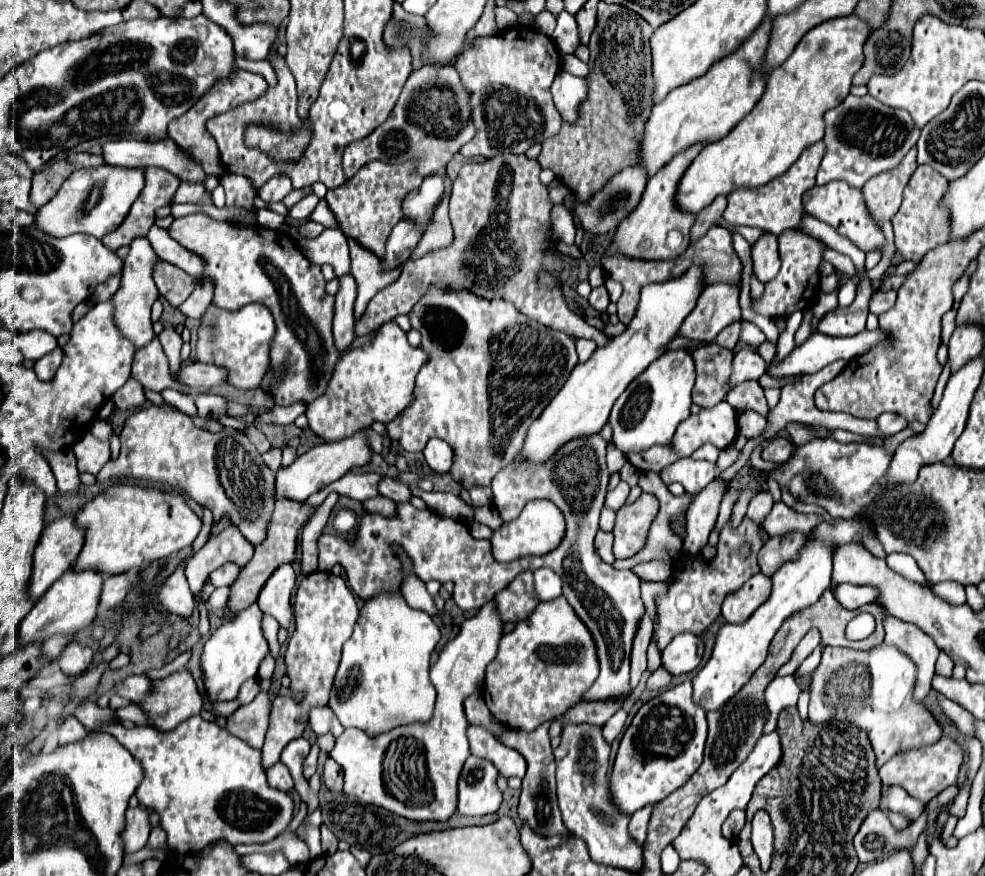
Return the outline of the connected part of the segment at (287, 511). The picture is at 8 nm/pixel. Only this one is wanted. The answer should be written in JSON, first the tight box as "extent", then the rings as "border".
{"extent":[226,499,316,611],"border":[[[278,499],[276,501],[274,517],[272,517],[272,523],[268,527],[268,535],[266,535],[264,543],[260,543],[254,549],[252,561],[240,571],[238,581],[230,587],[230,603],[226,607],[228,611],[242,611],[244,607],[250,607],[252,603],[256,603],[258,593],[260,593],[260,587],[264,587],[264,583],[270,579],[272,571],[276,571],[276,567],[280,567],[280,563],[294,563],[296,561],[298,533],[310,521],[310,517],[314,513],[316,513],[316,507],[310,507],[306,503],[288,501],[288,499]]]}

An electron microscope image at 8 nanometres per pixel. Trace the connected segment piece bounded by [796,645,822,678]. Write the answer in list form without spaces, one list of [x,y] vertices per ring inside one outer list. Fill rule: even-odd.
[[[818,645],[816,649],[809,655],[802,665],[797,669],[796,675],[798,678],[803,678],[809,674],[811,674],[816,667],[819,665],[820,659],[821,659],[821,651],[822,651],[822,646]]]

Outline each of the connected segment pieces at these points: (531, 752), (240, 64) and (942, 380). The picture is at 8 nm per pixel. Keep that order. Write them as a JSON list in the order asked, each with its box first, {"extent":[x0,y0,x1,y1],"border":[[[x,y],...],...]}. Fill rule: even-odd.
[{"extent":[494,723,568,835],"border":[[[544,723],[530,733],[520,731],[520,729],[506,729],[494,737],[502,741],[504,745],[516,749],[526,759],[526,765],[528,765],[526,777],[522,779],[522,793],[520,793],[520,803],[518,803],[520,819],[524,819],[540,835],[566,835],[568,829],[562,823],[562,815],[560,815],[558,801],[556,801],[556,779],[554,779],[556,763],[554,763],[554,755],[550,749],[548,725],[550,723]]]},{"extent":[235,53,277,86],"border":[[[235,53],[235,67],[262,75],[270,86],[277,83],[276,74],[268,60],[249,61]]]},{"extent":[931,362,950,410],"border":[[[947,362],[944,366],[943,366],[943,370],[942,373],[938,379],[938,383],[936,385],[935,391],[934,391],[934,395],[931,401],[931,405],[932,405],[932,409],[935,410],[938,405],[939,402],[942,398],[945,386],[947,384],[947,381],[949,380],[950,377],[950,364]]]}]

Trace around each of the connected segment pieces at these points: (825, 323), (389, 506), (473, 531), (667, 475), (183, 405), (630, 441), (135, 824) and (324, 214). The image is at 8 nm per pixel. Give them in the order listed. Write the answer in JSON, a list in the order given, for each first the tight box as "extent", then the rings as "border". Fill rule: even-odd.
[{"extent":[818,279,872,337],"border":[[[862,279],[858,283],[858,295],[852,301],[852,305],[836,307],[828,311],[818,323],[818,333],[832,335],[832,337],[850,337],[864,331],[870,297],[872,297],[870,281]]]},{"extent":[362,497,394,517],"border":[[[372,497],[372,499],[366,499],[362,503],[362,507],[368,511],[368,513],[380,513],[380,515],[386,515],[386,517],[392,517],[394,515],[394,503],[390,499],[384,499],[384,497]]]},{"extent":[470,523,492,539],"border":[[[472,523],[470,525],[470,535],[474,537],[474,539],[490,539],[492,537],[492,529],[490,527],[486,527],[486,525],[482,525],[482,523]]]},{"extent":[660,459,718,495],"border":[[[680,459],[660,473],[666,485],[678,481],[690,495],[700,493],[716,475],[718,475],[716,465],[712,465],[710,461],[694,461],[694,459]]]},{"extent":[162,389,197,415],"border":[[[168,389],[168,391],[162,391],[162,397],[164,397],[164,401],[166,401],[168,405],[176,407],[176,409],[182,411],[184,415],[197,415],[196,407],[192,407],[192,399],[188,399],[186,395],[180,395],[180,393]]]},{"extent":[610,351,694,453],"border":[[[666,351],[644,373],[640,373],[626,391],[616,399],[610,425],[614,431],[614,445],[622,453],[638,453],[654,445],[668,445],[680,421],[690,417],[692,387],[694,387],[694,363],[690,351]],[[644,393],[648,393],[648,405],[644,409]]]},{"extent":[122,807,152,855],"border":[[[144,807],[128,809],[126,811],[126,829],[122,833],[124,851],[128,855],[140,851],[148,843],[150,829],[152,829],[152,825],[150,825],[150,819],[148,819],[148,811]]]},{"extent":[308,199,336,227],"border":[[[322,199],[320,203],[318,203],[318,207],[314,209],[314,213],[308,217],[310,221],[318,221],[318,223],[322,223],[324,227],[336,227],[336,221],[332,219],[334,217],[334,213],[324,205],[326,201]]]}]

